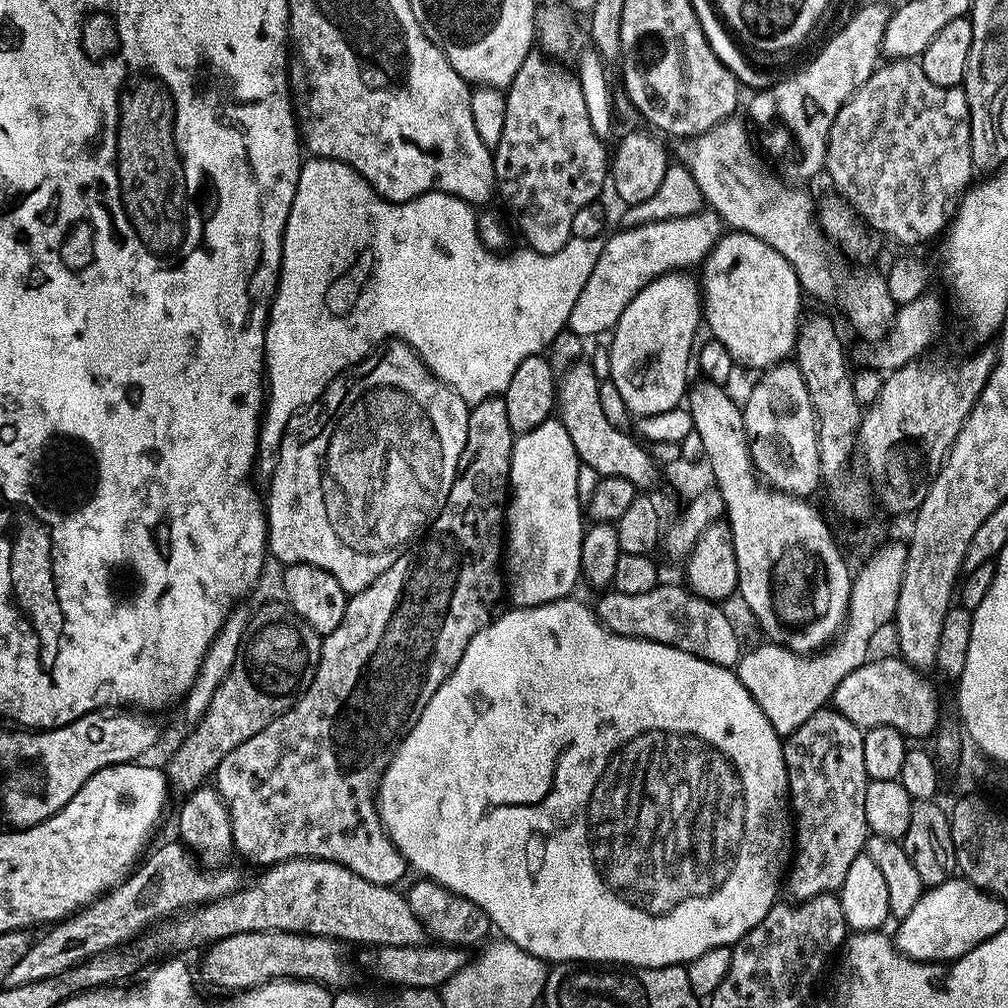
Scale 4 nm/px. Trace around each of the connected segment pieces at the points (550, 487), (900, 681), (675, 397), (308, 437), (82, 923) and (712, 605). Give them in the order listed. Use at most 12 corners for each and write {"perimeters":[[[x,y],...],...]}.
{"perimeters":[[[559,418],[513,439],[506,596],[571,597],[586,531]],[[898,656],[869,659],[832,695],[863,731],[928,739],[935,688]],[[649,282],[611,333],[611,380],[633,417],[685,399],[702,289]],[[403,340],[290,418],[271,559],[371,586],[442,514],[470,405]],[[179,842],[35,937],[17,988],[127,945],[242,880]],[[687,587],[608,590],[594,604],[614,634],[735,669],[731,618]]]}

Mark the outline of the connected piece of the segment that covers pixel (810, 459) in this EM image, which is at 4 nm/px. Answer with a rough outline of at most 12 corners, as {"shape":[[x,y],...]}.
{"shape":[[795,362],[742,404],[752,464],[787,496],[822,484],[816,411]]}

